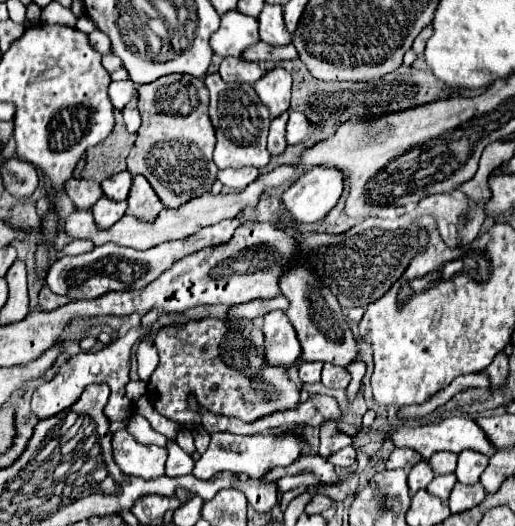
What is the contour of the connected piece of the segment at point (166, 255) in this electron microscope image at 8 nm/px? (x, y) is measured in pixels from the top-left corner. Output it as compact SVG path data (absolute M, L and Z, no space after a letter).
M224 219L216 225L204 227L198 233L192 233L186 239L180 241L168 241L168 243L160 243L152 249L146 251L138 251L138 249L130 249L130 247L122 247L116 243L104 243L100 247L96 247L90 253L84 255L76 255L76 257L62 257L56 259L48 271L46 277L46 285L58 293L58 295L66 295L68 299L96 299L108 291L130 291L130 289L142 289L144 285L148 285L150 281L154 281L162 271L166 271L170 265L174 265L178 259L182 259L184 255L190 255L194 251L200 251L202 247L208 245L220 245L232 239L234 229L240 225L240 219Z

